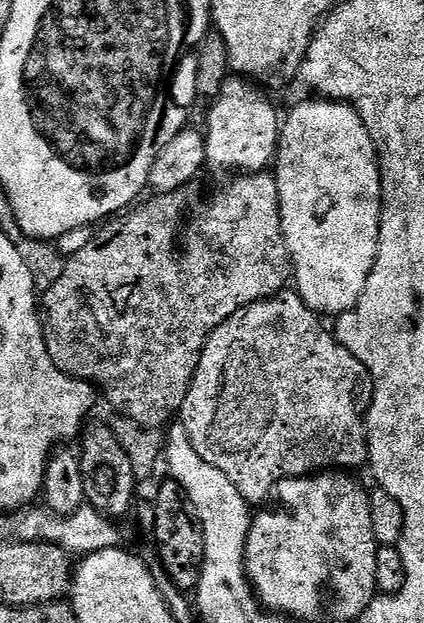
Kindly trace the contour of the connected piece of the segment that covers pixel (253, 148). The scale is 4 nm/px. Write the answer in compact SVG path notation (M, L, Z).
M229 76L224 81L220 97L211 103L212 111L208 114L204 143L209 171L212 169L216 174L232 176L237 172L264 172L269 169L280 144L282 118L276 115L267 96L261 87L239 76Z

